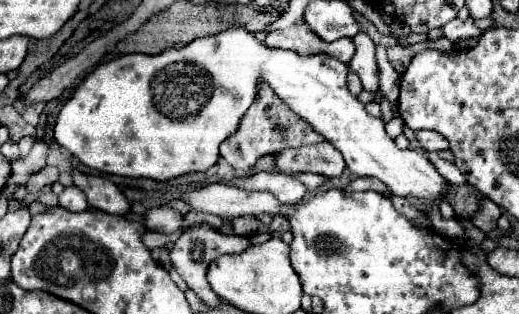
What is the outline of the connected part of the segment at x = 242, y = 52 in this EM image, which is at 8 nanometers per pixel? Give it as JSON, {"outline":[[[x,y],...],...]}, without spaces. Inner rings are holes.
{"outline":[[[233,25],[219,35],[195,39],[181,49],[165,49],[159,55],[131,53],[99,65],[61,107],[55,123],[55,141],[69,149],[89,169],[109,175],[167,181],[185,173],[207,171],[219,159],[219,145],[235,133],[241,117],[255,101],[259,83],[267,83],[293,113],[303,117],[317,133],[339,149],[347,167],[355,175],[375,177],[383,181],[393,195],[413,199],[415,203],[421,203],[421,207],[433,207],[447,199],[449,181],[435,169],[435,165],[421,151],[397,149],[393,139],[385,133],[383,121],[371,117],[363,103],[349,93],[347,65],[331,55],[301,57],[289,49],[267,47],[241,25]]]}

